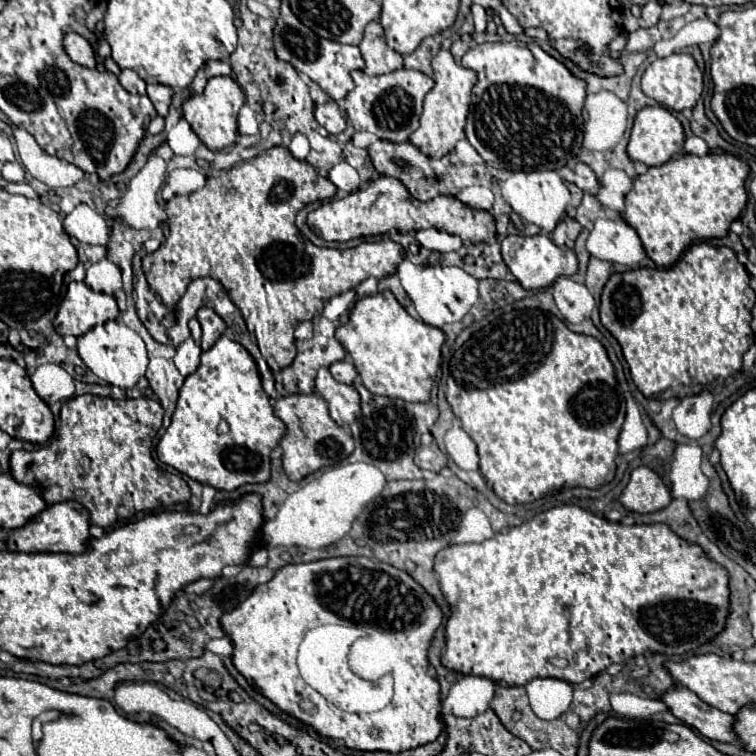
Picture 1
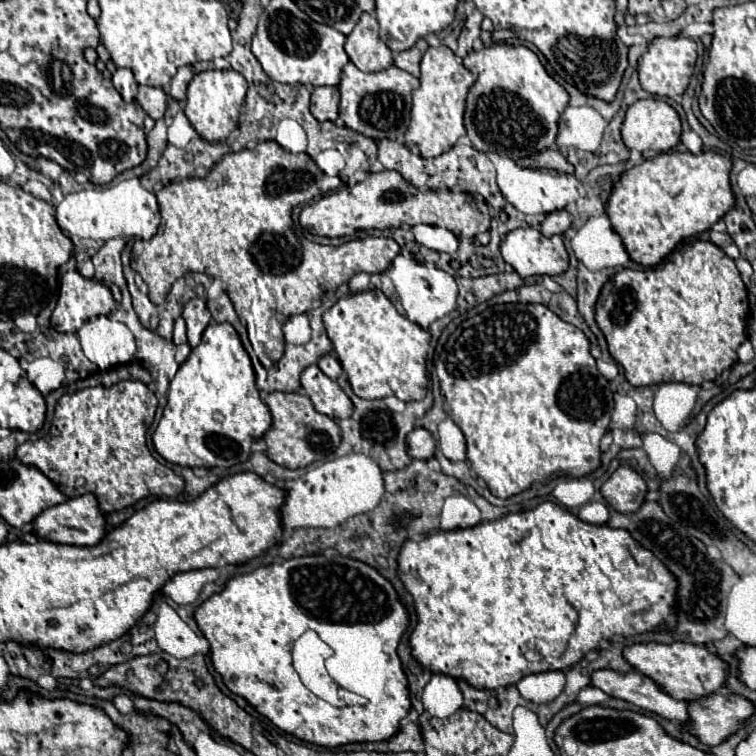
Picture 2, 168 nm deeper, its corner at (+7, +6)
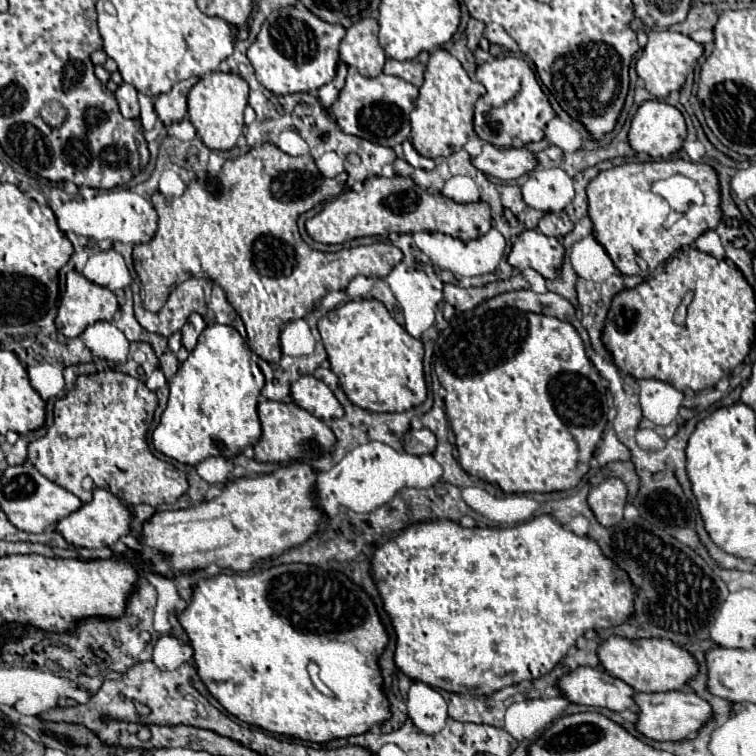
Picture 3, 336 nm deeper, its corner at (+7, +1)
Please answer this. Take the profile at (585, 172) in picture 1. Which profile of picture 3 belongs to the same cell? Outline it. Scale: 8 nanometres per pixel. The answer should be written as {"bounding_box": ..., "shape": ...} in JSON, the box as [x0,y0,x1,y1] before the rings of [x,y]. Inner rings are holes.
{"bounding_box":[474,144,538,180],"shape":[[[484,144],[482,154],[474,158],[474,166],[484,174],[496,176],[500,180],[520,178],[536,168],[538,160],[536,153],[528,148],[514,148],[514,150],[498,150],[496,146]]]}

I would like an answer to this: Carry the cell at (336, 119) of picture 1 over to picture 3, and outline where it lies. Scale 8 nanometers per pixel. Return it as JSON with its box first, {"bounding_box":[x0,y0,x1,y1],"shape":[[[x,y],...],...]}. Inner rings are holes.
{"bounding_box":[318,62,346,112],"shape":[[[340,62],[336,78],[318,90],[318,100],[320,100],[320,104],[322,104],[322,108],[324,108],[326,112],[330,112],[332,104],[336,102],[336,98],[338,98],[342,86],[344,86],[344,78],[346,78],[346,66]]]}

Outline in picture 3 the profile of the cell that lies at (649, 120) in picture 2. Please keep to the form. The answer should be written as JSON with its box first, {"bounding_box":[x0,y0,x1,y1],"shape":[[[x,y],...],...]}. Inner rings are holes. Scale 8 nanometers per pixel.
{"bounding_box":[628,100,686,160],"shape":[[[646,100],[638,108],[628,132],[628,142],[636,152],[646,152],[652,158],[664,158],[664,160],[682,148],[684,138],[686,138],[686,122],[680,110],[658,100]]]}

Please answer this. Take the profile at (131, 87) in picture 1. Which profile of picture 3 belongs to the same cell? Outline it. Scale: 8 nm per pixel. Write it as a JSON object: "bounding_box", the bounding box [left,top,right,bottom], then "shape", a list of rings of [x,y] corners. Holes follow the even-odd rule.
{"bounding_box":[114,84,140,118],"shape":[[[120,84],[114,94],[116,94],[116,100],[120,104],[122,116],[136,118],[140,114],[140,110],[138,110],[138,92],[132,84]]]}

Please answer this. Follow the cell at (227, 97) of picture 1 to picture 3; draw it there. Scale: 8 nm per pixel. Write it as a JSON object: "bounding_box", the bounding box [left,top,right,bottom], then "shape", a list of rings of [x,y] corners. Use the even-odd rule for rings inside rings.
{"bounding_box":[188,72,248,150],"shape":[[[210,72],[202,76],[188,94],[188,114],[198,138],[210,150],[230,150],[236,146],[244,128],[244,108],[248,102],[248,84],[238,74]]]}

